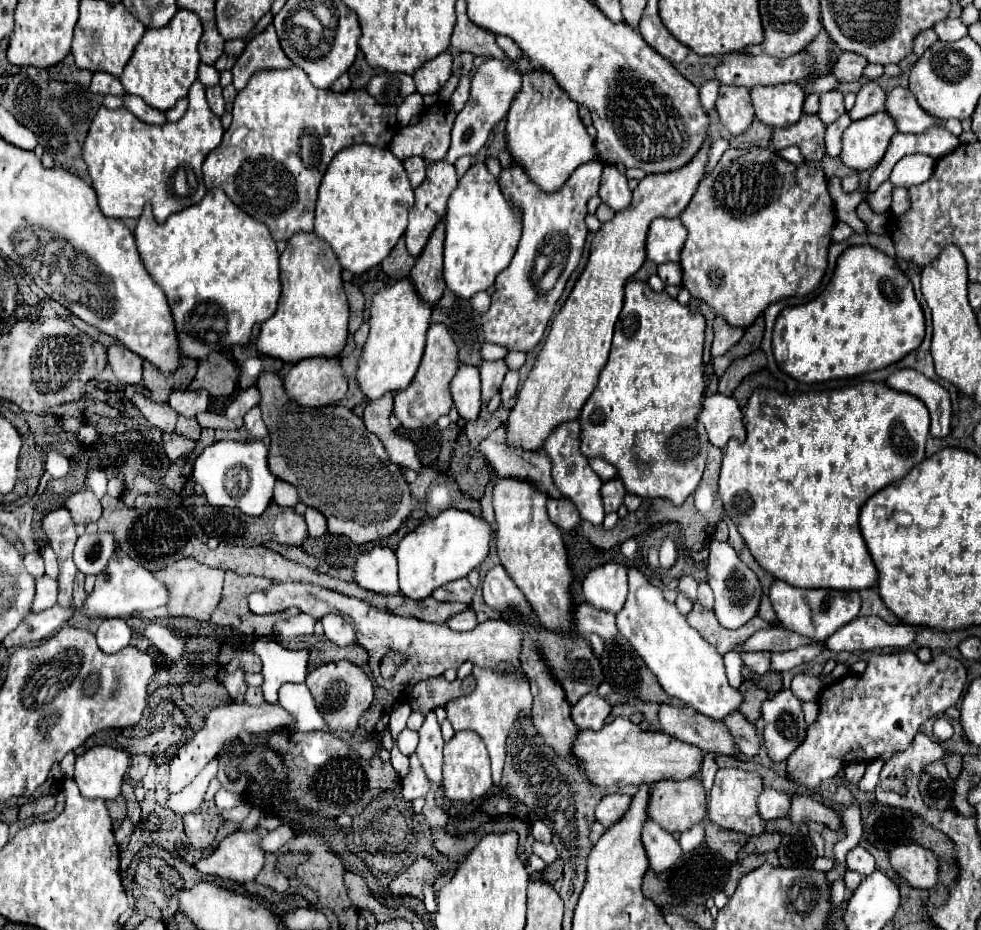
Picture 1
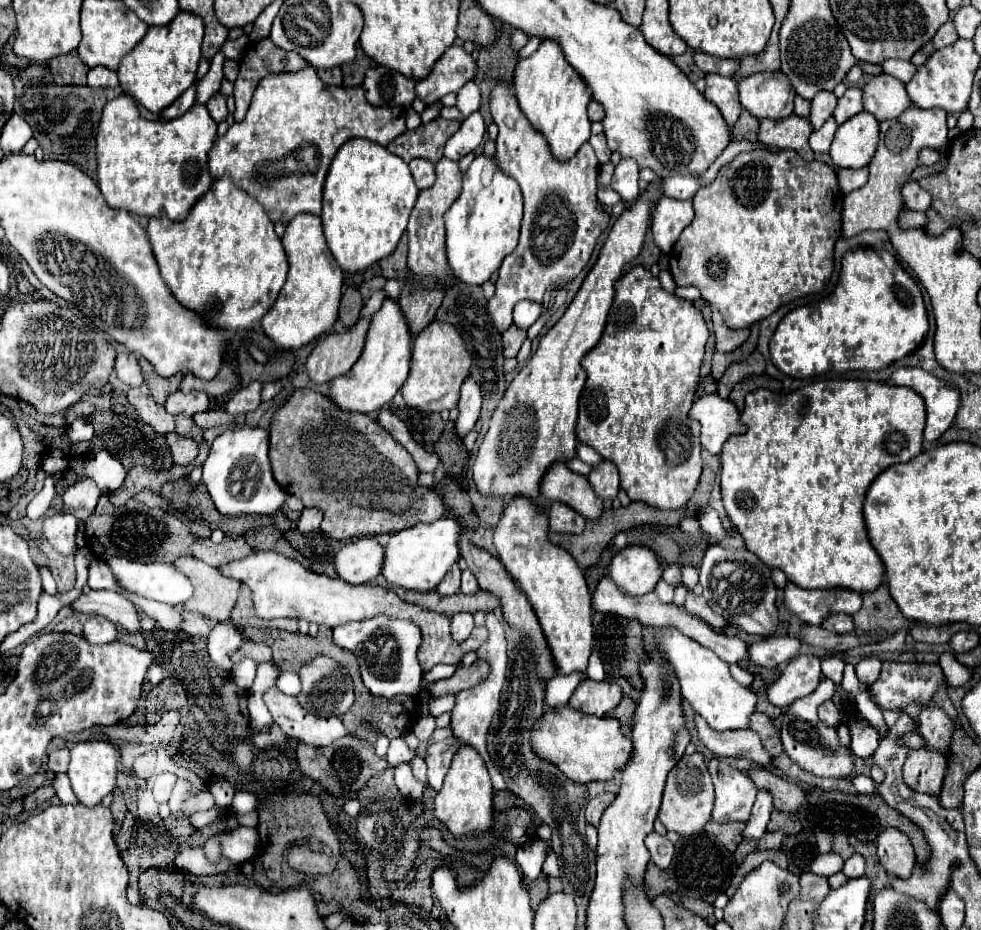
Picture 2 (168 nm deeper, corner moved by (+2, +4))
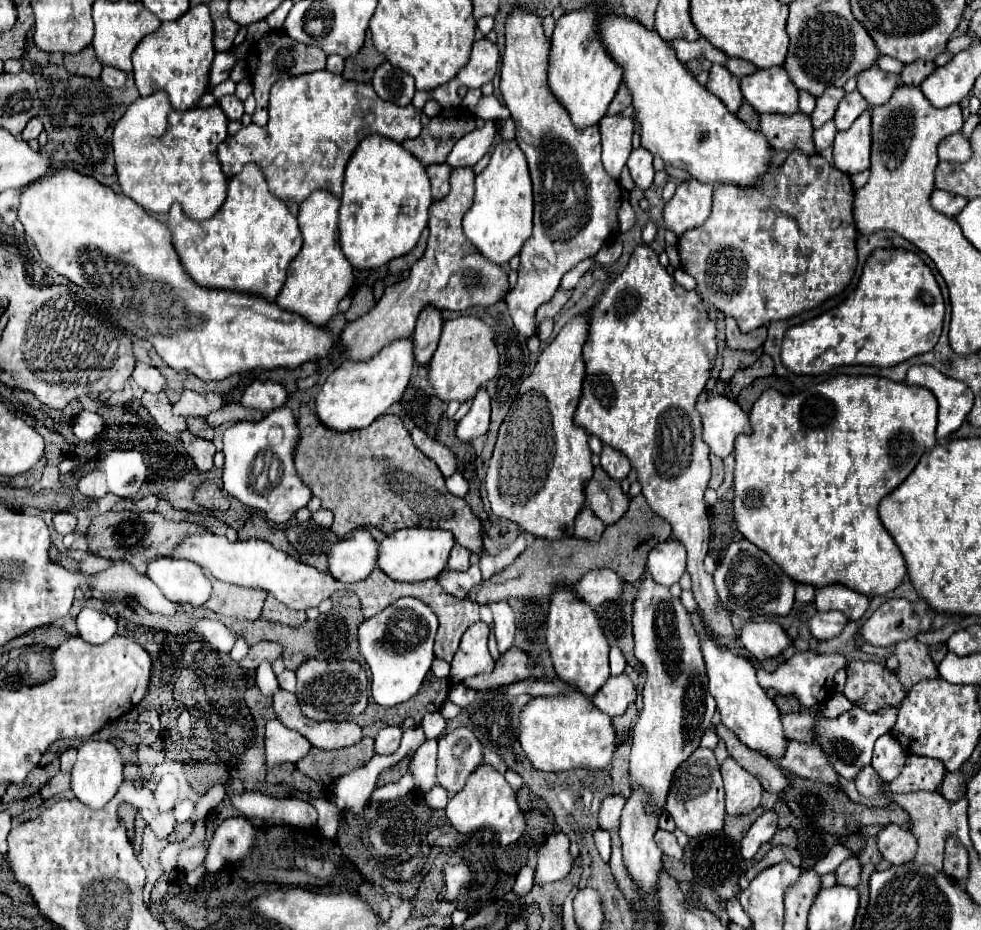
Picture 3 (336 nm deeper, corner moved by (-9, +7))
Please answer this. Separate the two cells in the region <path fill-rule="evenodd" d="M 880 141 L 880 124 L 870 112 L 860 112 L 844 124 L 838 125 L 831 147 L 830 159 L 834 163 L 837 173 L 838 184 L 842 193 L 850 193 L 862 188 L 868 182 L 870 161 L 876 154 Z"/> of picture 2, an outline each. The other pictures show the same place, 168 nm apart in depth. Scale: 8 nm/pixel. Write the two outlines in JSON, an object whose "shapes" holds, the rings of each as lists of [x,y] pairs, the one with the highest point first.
{"shapes":[[[[860,112],[838,125],[830,147],[830,159],[835,168],[863,168],[870,165],[879,141],[878,120],[870,112]]],[[[868,166],[863,168],[836,168],[838,184],[842,193],[850,193],[853,190],[862,188],[868,182],[869,169]]]]}

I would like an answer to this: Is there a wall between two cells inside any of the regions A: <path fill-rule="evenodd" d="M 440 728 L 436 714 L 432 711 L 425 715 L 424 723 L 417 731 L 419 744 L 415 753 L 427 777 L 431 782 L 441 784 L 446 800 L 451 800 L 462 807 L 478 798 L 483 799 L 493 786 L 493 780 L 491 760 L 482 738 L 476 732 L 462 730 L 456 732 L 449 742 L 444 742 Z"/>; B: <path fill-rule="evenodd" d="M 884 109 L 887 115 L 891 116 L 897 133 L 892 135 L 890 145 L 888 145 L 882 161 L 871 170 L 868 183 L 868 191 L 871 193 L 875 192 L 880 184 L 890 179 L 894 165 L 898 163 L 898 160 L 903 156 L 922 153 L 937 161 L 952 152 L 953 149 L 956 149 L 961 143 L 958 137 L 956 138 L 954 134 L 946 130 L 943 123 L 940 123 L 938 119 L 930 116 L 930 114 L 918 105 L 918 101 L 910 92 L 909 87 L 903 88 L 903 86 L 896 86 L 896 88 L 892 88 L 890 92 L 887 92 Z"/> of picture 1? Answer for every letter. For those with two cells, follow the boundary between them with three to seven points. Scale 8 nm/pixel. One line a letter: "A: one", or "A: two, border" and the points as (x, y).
A: two, border (445, 742), (442, 747), (441, 784)
B: two, border (941, 123), (932, 125), (917, 133), (897, 132)

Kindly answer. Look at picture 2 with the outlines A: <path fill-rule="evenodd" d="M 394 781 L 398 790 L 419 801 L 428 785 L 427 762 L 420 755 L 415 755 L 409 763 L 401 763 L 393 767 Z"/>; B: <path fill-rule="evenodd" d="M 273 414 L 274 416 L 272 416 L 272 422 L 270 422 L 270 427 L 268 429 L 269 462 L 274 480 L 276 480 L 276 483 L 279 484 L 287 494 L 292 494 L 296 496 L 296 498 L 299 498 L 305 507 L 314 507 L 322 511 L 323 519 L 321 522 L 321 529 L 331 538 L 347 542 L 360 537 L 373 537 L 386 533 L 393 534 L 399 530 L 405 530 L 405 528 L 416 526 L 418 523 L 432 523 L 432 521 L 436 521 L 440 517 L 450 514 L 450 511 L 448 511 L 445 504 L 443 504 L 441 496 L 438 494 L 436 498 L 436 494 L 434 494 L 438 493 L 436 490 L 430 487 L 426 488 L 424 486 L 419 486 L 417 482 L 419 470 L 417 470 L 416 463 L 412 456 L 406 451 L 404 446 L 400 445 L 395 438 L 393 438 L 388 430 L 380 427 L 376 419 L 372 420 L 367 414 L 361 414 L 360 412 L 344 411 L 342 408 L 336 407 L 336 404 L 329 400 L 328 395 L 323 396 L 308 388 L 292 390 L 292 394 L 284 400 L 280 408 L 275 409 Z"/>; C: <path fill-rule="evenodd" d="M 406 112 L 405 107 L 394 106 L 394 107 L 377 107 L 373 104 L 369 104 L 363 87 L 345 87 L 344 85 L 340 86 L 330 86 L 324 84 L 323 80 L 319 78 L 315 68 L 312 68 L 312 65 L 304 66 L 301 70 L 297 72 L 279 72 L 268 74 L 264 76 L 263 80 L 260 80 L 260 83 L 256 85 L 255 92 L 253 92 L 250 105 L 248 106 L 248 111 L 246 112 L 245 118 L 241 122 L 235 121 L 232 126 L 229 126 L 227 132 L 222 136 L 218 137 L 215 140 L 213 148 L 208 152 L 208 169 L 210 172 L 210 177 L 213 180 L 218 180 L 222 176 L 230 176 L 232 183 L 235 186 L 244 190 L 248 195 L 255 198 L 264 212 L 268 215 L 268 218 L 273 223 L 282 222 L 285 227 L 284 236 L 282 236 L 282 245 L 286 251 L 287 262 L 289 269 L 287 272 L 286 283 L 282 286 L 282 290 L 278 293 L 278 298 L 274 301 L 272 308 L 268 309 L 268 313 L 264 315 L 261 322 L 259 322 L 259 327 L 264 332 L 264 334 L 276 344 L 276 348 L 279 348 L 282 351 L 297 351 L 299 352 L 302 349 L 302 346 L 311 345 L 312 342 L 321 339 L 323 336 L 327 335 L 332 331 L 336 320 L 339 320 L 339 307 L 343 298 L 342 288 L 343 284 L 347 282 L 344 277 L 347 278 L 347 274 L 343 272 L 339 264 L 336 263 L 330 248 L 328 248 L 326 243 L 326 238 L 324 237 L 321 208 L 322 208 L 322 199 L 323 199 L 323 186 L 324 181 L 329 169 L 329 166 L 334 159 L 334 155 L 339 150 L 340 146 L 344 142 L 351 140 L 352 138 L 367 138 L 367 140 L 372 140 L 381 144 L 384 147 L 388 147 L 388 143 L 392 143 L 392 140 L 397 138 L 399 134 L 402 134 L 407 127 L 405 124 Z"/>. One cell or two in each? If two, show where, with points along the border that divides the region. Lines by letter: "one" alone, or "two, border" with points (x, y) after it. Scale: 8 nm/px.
A: two, border (409, 763), (412, 775), (426, 785)
B: one
C: two, border (319, 217), (311, 213), (300, 213), (286, 226)

